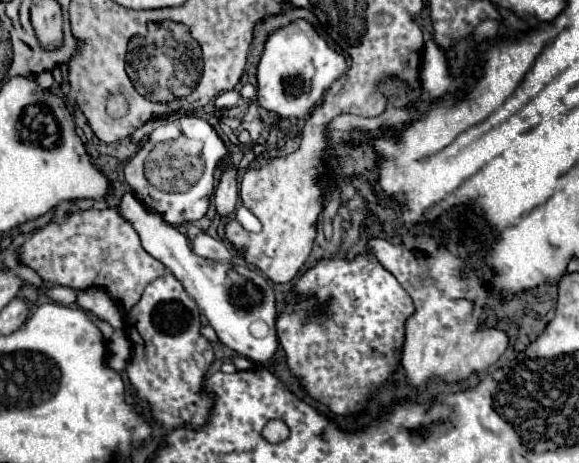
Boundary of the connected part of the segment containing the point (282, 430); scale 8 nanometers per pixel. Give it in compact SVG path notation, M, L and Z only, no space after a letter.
M272 420L265 425L262 435L270 443L280 443L289 436L289 429L282 420Z

